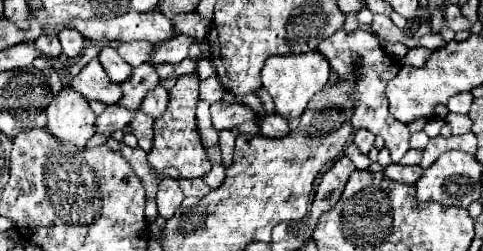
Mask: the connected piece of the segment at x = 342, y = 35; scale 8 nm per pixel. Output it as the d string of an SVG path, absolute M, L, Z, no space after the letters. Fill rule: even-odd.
M356 29L356 31L338 31L332 37L324 39L318 45L318 51L324 53L324 57L330 61L332 71L336 77L354 73L358 75L358 81L354 85L356 91L356 107L352 113L352 125L354 129L368 129L374 135L382 135L382 139L386 141L386 147L390 151L390 157L394 163L400 163L400 159L406 155L406 151L410 151L410 131L404 123L396 121L390 113L388 113L388 99L386 99L386 83L398 73L398 65L384 53L384 49L380 47L380 43L376 41L376 37L364 29ZM360 59L362 67L354 67L354 61Z

